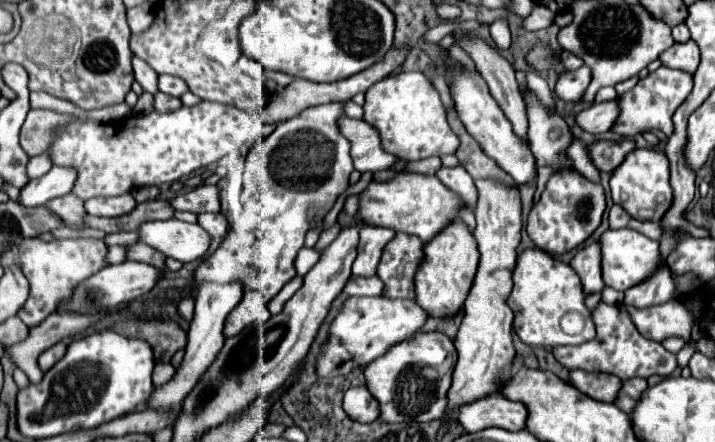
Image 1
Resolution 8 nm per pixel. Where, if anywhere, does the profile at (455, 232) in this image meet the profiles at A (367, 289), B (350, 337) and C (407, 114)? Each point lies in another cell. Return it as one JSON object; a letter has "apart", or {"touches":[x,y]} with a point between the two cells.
{"A":"apart","B":{"touches":[421,307]},"C":"apart"}

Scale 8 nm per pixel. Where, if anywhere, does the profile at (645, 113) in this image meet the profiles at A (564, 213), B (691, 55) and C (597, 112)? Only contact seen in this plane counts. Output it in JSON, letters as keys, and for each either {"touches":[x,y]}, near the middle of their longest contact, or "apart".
{"A":"apart","B":{"touches":[677,69]},"C":{"touches":[617,115]}}

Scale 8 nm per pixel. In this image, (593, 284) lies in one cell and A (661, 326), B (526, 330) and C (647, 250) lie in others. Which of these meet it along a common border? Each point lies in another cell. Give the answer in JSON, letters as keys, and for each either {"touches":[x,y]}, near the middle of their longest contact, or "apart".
{"A":"apart","B":{"touches":[578,277]},"C":{"touches":[600,264]}}

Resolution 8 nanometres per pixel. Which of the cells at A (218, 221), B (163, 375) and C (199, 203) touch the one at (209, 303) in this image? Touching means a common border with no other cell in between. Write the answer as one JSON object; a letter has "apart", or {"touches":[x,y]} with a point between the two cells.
{"A":"apart","B":{"touches":[170,380]},"C":"apart"}

